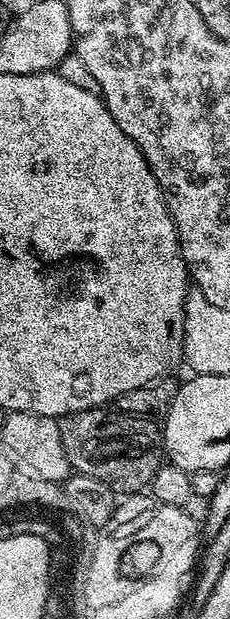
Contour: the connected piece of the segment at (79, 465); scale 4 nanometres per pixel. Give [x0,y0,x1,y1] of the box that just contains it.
[58,408,163,496]

